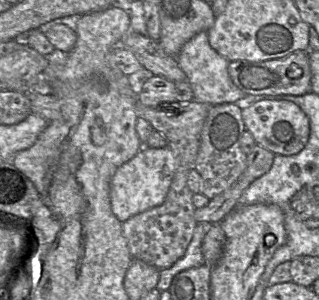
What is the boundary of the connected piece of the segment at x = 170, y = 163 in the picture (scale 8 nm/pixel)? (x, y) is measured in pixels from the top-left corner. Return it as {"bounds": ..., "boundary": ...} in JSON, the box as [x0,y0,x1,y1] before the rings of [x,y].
{"bounds":[110,145,176,223],"boundary":[[[168,145],[163,148],[142,149],[128,162],[121,165],[113,175],[110,184],[111,209],[122,223],[134,215],[161,205],[168,193],[176,171],[176,158]]]}

